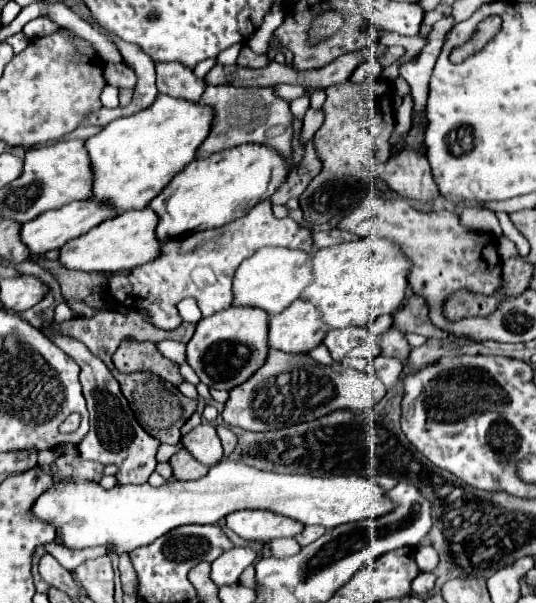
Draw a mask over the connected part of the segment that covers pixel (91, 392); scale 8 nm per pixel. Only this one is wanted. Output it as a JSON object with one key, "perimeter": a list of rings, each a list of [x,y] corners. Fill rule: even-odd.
{"perimeter":[[[50,336],[50,340],[62,348],[68,356],[72,356],[80,366],[80,382],[84,388],[84,398],[88,402],[90,412],[90,432],[86,440],[78,446],[78,452],[84,460],[94,460],[104,466],[114,464],[118,468],[116,482],[118,484],[146,484],[150,474],[156,470],[156,452],[160,440],[150,436],[136,420],[128,400],[120,392],[118,380],[110,374],[106,364],[96,358],[90,350],[86,350],[78,340],[70,340],[66,336]]]}

